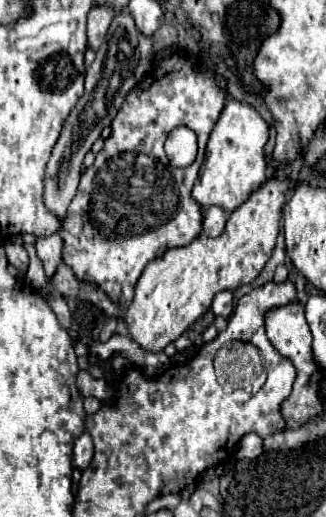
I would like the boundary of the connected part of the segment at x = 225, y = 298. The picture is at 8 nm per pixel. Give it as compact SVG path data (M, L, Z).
M222 291L214 297L214 303L212 303L212 311L214 315L222 315L224 319L228 319L232 315L232 293L230 291Z

